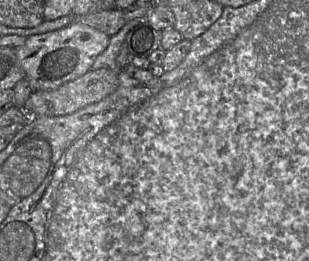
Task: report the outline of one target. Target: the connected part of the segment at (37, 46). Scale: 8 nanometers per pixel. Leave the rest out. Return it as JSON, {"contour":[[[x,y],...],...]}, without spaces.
{"contour":[[[74,22],[61,29],[29,36],[25,43],[17,48],[17,57],[34,91],[51,90],[88,72],[95,59],[107,49],[109,44],[110,36],[107,34],[83,23]]]}

